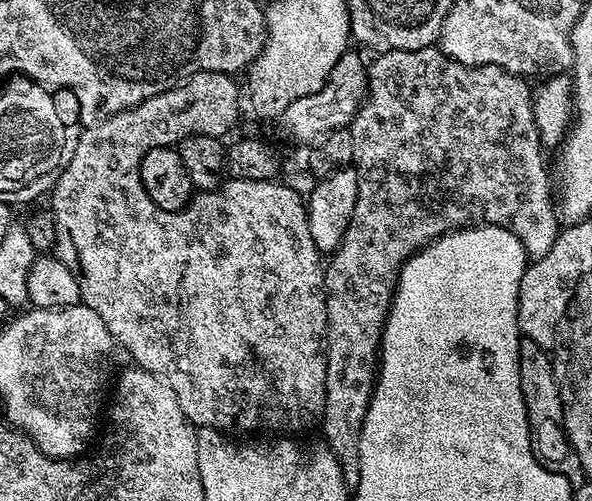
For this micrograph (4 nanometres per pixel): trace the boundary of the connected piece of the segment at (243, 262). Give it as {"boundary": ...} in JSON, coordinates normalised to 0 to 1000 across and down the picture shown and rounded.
{"boundary":[[[333,144],[294,176],[184,232],[166,248],[140,253],[122,319],[81,391],[81,415],[93,443],[91,495],[98,517],[115,531],[115,539],[122,539],[132,559],[137,605],[169,627],[194,689],[204,701],[208,695],[231,733],[264,747],[280,758],[291,778],[297,778],[297,802],[304,802],[304,818],[311,818],[323,846],[334,854],[367,854],[383,866],[394,864],[394,854],[402,862],[449,862],[458,854],[463,866],[503,866],[497,862],[524,854],[529,846],[532,852],[542,840],[551,808],[551,547],[546,505],[539,503],[534,483],[527,483],[527,459],[520,459],[512,385],[508,391],[500,377],[478,363],[389,355],[372,379],[323,389],[314,413],[301,423],[285,423],[257,403],[236,347],[236,323],[250,299],[299,289],[313,271],[380,273],[380,263],[402,240],[402,168],[395,160],[400,158],[380,144]]]}

